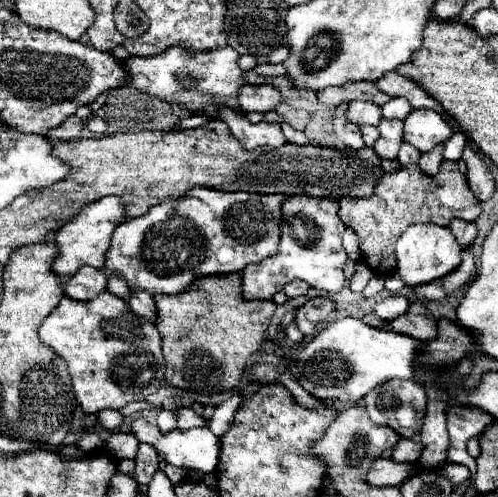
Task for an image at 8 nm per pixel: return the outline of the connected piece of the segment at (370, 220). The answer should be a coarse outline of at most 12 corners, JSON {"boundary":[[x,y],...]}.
{"boundary":[[458,163],[384,173],[366,199],[342,197],[340,219],[376,275],[396,269],[412,223],[482,213]]}

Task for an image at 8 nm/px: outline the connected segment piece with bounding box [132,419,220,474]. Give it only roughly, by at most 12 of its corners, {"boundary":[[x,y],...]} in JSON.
{"boundary":[[146,419],[132,423],[138,441],[182,469],[209,474],[220,441],[208,427],[160,431]]}

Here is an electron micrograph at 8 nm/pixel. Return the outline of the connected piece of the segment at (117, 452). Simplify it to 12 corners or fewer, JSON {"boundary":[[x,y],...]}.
{"boundary":[[112,433],[106,441],[118,459],[134,459],[138,441],[132,433]]}

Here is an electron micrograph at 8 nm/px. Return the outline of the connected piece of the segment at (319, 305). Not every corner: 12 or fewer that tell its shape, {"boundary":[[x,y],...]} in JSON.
{"boundary":[[310,299],[296,311],[296,325],[312,337],[336,309],[332,299]]}

